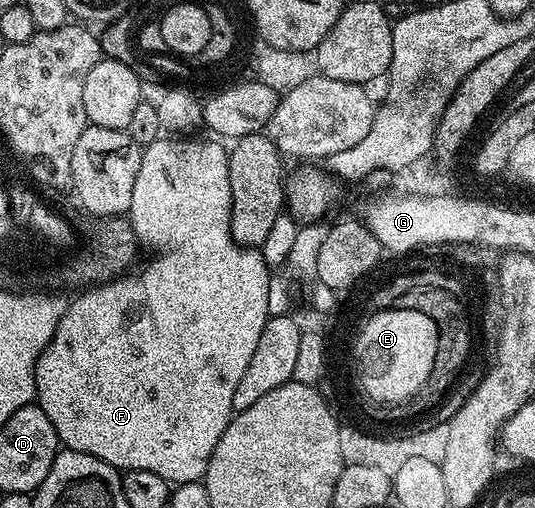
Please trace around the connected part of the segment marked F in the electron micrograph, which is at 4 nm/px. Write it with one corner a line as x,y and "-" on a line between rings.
163,135
143,149
141,171
137,171
137,183
133,183
133,199
129,210
132,231
138,237
140,246
163,249
160,257
155,257
140,273
119,277
100,285
92,285
78,294
76,301
68,304
61,323
53,339
43,349
43,354
35,364
35,401
49,415
49,423
57,431
60,442
68,449
76,449
85,455
93,455
115,469
126,471
153,471
169,483
176,486
190,481
202,482
207,474
207,461
217,447
217,439
225,431
233,416
233,391
257,351
257,342
261,340
261,331
265,331
269,311
269,287
272,274
260,250
255,247
240,247
231,234
231,188
229,187
228,150
213,141
186,141
183,135

